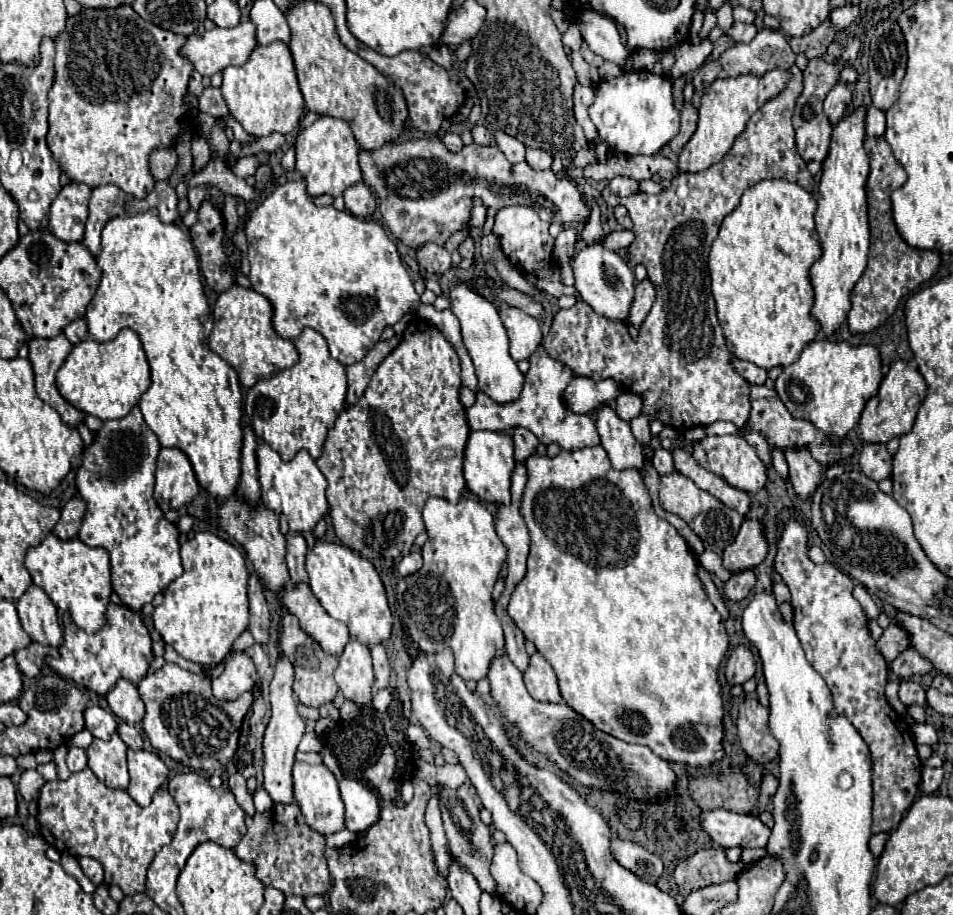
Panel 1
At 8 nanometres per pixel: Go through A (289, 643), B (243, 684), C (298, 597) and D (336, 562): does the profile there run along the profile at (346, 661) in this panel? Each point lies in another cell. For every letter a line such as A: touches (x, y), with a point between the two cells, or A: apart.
A: touches (333, 673)
B: apart
C: touches (344, 646)
D: touches (360, 642)

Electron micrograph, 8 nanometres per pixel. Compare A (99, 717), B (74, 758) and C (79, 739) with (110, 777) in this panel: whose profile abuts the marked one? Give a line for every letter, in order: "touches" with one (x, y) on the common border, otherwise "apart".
A: touches (107, 739)
B: touches (86, 757)
C: touches (89, 744)

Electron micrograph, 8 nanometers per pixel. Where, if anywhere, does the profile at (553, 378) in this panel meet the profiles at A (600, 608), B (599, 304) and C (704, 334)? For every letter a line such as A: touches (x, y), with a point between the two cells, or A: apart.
A: touches (581, 447)
B: apart
C: touches (558, 360)

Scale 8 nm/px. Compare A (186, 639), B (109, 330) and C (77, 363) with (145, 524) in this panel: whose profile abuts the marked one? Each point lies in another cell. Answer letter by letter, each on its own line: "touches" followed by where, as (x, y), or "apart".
A: touches (180, 574)
B: touches (149, 426)
C: touches (121, 417)

